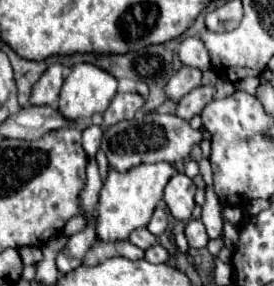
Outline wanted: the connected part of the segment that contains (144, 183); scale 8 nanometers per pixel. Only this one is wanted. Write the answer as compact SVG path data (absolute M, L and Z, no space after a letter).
M151 163L139 165L127 173L117 173L115 169L109 171L107 181L103 183L97 207L97 235L101 241L119 241L127 239L131 231L145 227L151 221L151 215L157 203L163 199L163 189L167 181L173 177L175 169L171 163Z

